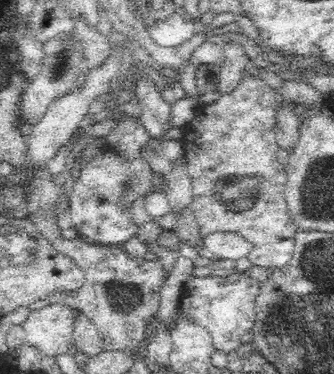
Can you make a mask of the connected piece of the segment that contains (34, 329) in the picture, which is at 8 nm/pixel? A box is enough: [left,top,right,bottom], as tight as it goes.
[22,304,79,355]

